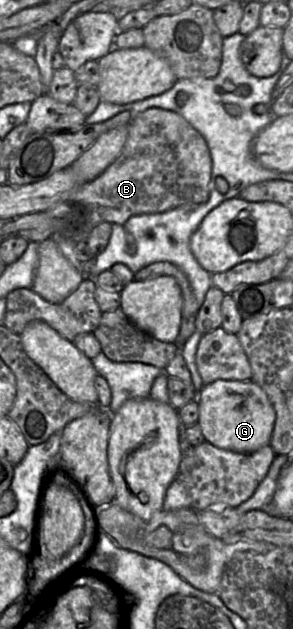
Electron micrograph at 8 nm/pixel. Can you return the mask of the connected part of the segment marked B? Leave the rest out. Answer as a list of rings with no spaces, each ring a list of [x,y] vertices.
[[[149,108],[135,114],[128,125],[125,146],[116,160],[96,179],[78,186],[64,201],[48,209],[54,234],[70,242],[85,242],[100,223],[123,224],[130,217],[162,213],[186,204],[206,203],[209,198],[212,161],[203,136],[181,115],[161,108]]]

